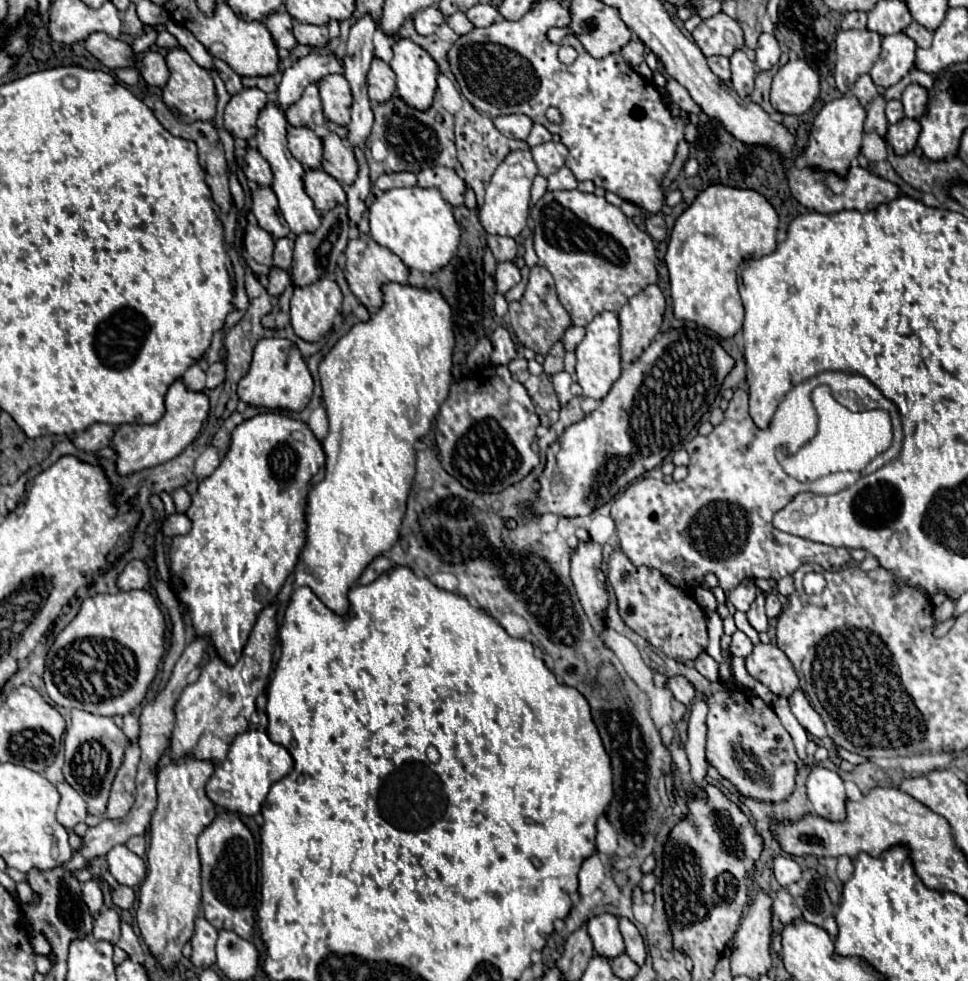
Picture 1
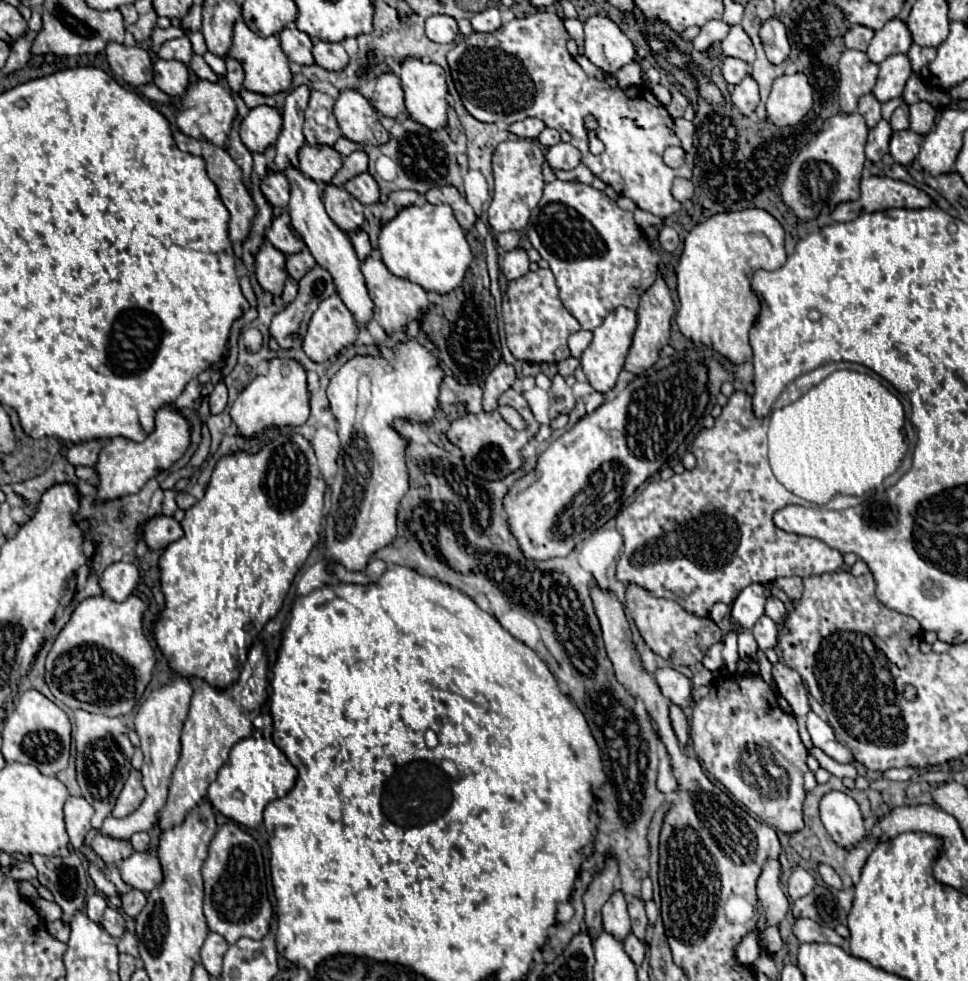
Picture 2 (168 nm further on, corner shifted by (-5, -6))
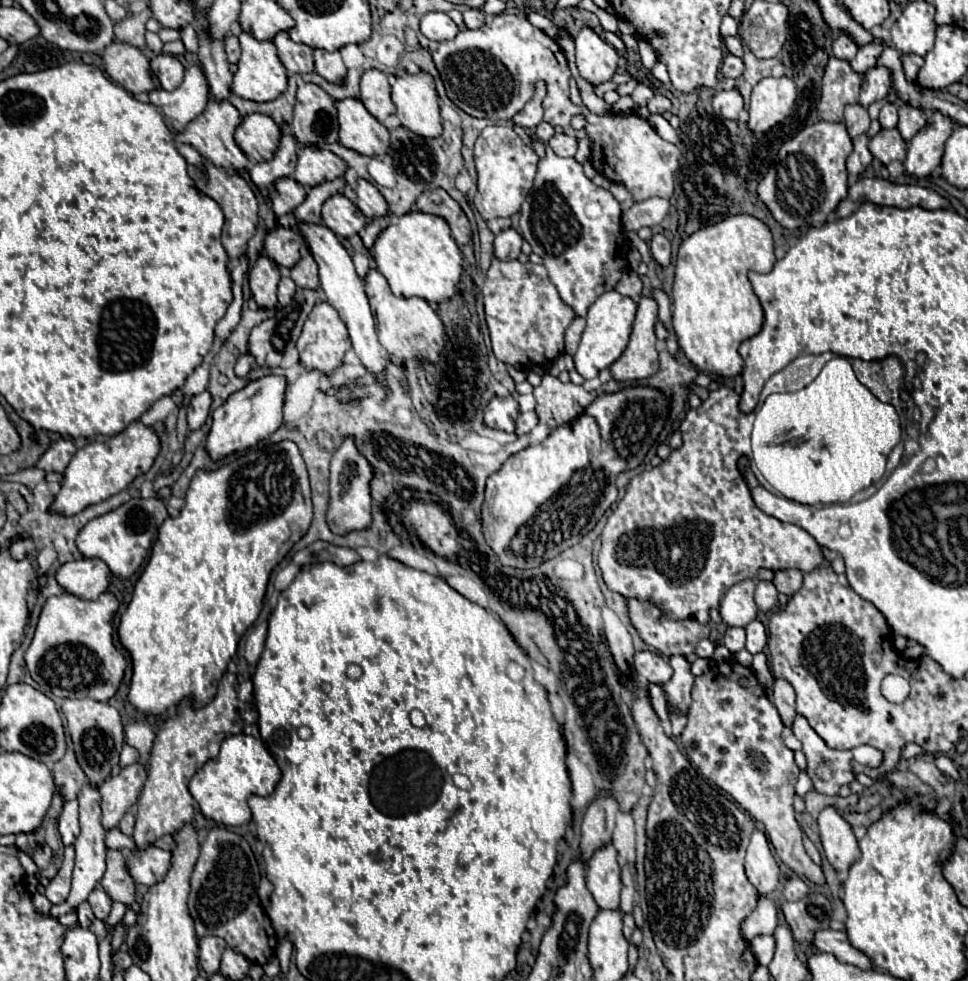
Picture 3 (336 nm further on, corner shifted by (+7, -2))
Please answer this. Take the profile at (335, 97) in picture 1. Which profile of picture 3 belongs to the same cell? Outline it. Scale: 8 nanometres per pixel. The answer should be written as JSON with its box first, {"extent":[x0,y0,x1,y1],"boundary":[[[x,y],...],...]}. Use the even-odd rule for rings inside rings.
{"extent":[336,98,390,156],"boundary":[[[344,98],[336,102],[338,110],[338,138],[350,150],[356,150],[364,156],[386,154],[390,146],[388,128],[378,122],[360,100]]]}

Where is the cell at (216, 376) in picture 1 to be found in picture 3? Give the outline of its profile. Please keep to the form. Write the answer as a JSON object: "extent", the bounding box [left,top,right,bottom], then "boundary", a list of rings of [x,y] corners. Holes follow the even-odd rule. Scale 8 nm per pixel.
{"extent":[188,390,212,430],"boundary":[[[204,390],[202,394],[196,394],[188,406],[188,428],[196,430],[200,428],[210,412],[210,404],[212,404],[212,396],[208,390]]]}

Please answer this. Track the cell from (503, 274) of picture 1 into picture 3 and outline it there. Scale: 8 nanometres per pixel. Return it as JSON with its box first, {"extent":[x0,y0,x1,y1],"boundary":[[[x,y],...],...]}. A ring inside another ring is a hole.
{"extent":[494,228,522,262],"boundary":[[[508,228],[504,232],[500,232],[494,240],[494,256],[502,262],[510,262],[510,260],[518,260],[520,256],[520,246],[522,246],[522,236],[514,230]]]}

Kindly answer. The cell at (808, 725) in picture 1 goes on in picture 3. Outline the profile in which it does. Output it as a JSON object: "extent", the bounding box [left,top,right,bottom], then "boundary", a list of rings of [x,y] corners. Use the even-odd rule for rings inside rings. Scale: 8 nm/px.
{"extent":[792,714,854,794],"boundary":[[[796,714],[792,730],[796,738],[804,744],[802,752],[808,758],[808,776],[814,782],[814,788],[822,794],[836,794],[842,784],[850,784],[854,780],[852,772],[852,752],[850,750],[834,750],[830,748],[816,730],[806,722],[802,714]]]}

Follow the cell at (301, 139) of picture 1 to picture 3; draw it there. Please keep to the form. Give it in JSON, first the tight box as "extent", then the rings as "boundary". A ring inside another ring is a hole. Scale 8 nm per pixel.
{"extent":[294,146,346,186],"boundary":[[[306,146],[298,152],[298,162],[294,170],[294,180],[302,186],[318,186],[330,178],[342,176],[346,172],[346,162],[330,150],[316,146]]]}

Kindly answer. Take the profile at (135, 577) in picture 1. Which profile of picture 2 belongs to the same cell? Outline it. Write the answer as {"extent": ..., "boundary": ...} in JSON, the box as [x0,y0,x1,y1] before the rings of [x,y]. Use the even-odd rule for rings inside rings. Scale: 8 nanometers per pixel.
{"extent":[100,562,138,602],"boundary":[[[128,562],[110,564],[100,576],[100,588],[104,596],[114,602],[124,602],[138,584],[138,570]]]}

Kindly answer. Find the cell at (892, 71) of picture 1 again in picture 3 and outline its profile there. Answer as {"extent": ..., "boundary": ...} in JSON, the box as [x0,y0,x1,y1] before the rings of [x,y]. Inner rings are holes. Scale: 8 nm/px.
{"extent":[860,66,892,106],"boundary":[[[874,66],[864,72],[862,92],[860,92],[860,104],[868,106],[876,100],[882,100],[892,88],[892,72],[884,66]]]}

